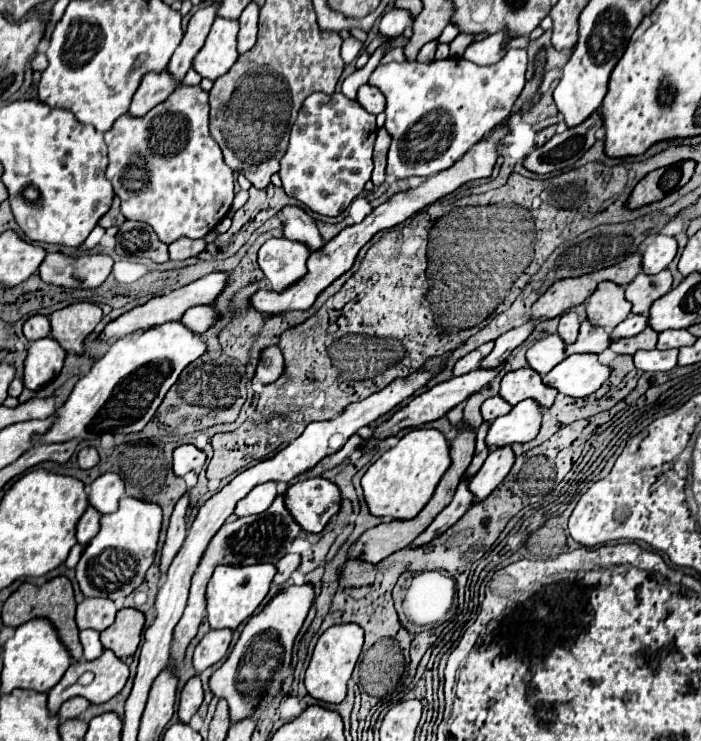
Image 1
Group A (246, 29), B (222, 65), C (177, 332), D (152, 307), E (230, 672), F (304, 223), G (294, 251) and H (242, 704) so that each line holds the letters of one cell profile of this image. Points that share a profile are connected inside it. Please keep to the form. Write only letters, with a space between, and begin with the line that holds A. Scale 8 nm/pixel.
A
B
C
D
E H
F
G

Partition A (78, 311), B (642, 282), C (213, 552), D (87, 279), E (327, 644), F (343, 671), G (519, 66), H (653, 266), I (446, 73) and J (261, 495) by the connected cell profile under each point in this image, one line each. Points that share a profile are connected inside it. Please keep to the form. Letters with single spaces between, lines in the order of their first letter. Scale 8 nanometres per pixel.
A
B
C
D
E F
G I
H
J

